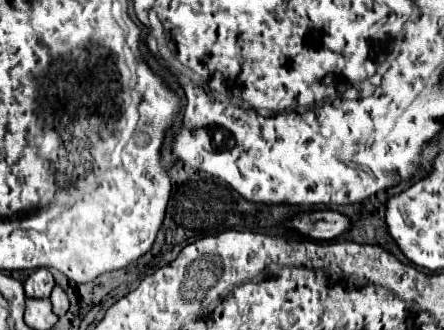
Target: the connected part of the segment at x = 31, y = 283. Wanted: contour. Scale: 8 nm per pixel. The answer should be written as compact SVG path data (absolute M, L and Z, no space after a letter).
M37 269L33 271L25 281L25 293L27 297L49 297L55 281L49 269Z

